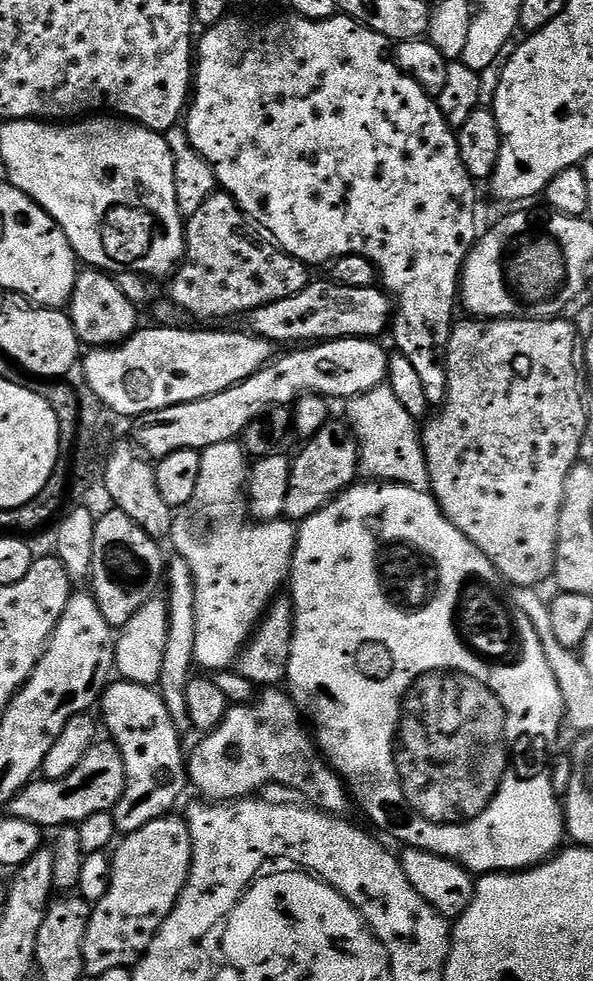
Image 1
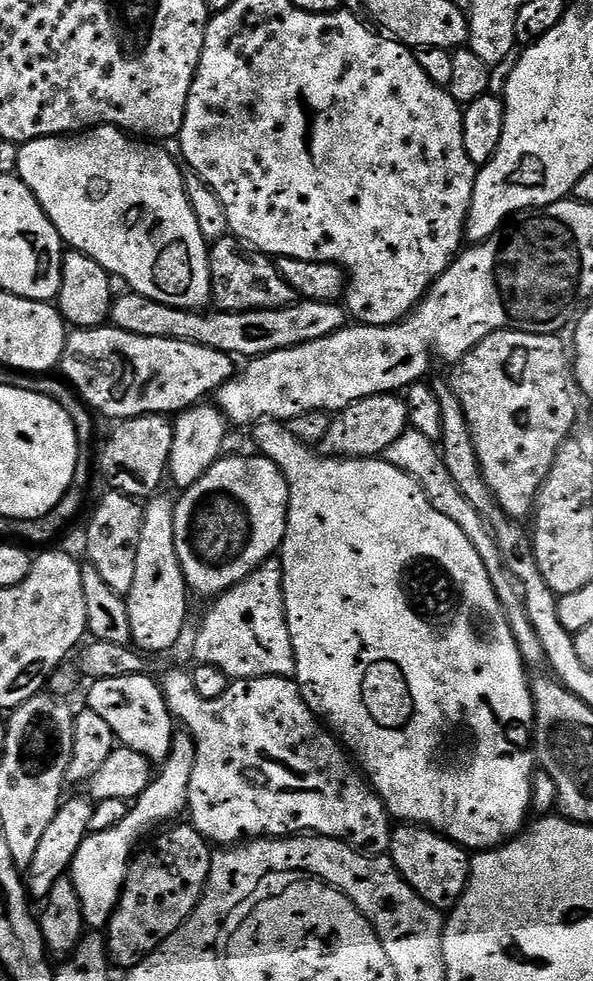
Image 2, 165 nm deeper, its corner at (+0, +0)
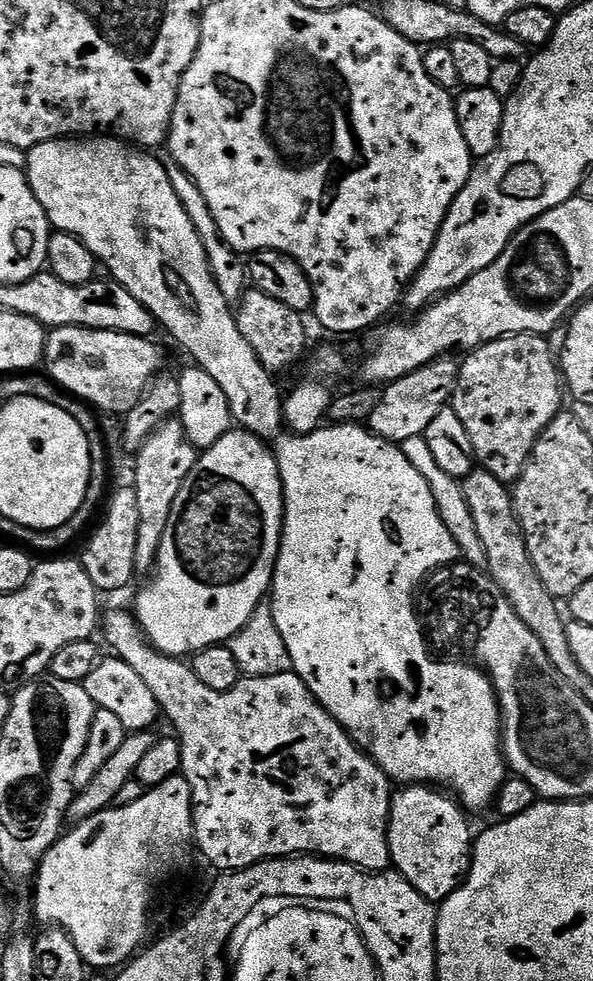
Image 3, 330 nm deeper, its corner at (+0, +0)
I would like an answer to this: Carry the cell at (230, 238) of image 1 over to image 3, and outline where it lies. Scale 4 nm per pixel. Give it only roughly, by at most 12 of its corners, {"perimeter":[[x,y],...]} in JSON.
{"perimeter":[[255,290],[234,313],[238,330],[279,374],[308,348],[298,310]]}

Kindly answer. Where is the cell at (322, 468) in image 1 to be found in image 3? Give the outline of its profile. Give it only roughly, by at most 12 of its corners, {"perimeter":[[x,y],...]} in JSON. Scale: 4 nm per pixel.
{"perimeter":[[441,358],[381,391],[366,421],[401,446],[449,407],[459,373]]}

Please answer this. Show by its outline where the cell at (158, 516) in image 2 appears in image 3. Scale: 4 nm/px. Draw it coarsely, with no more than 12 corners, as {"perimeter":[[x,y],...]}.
{"perimeter":[[179,419],[135,453],[136,571],[153,571],[198,449]]}

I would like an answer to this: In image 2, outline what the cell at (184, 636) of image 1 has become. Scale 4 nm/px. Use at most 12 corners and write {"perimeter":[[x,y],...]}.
{"perimeter":[[173,731],[150,786],[110,830],[89,834],[70,879],[84,923],[116,913],[147,832],[187,809],[196,743]]}

